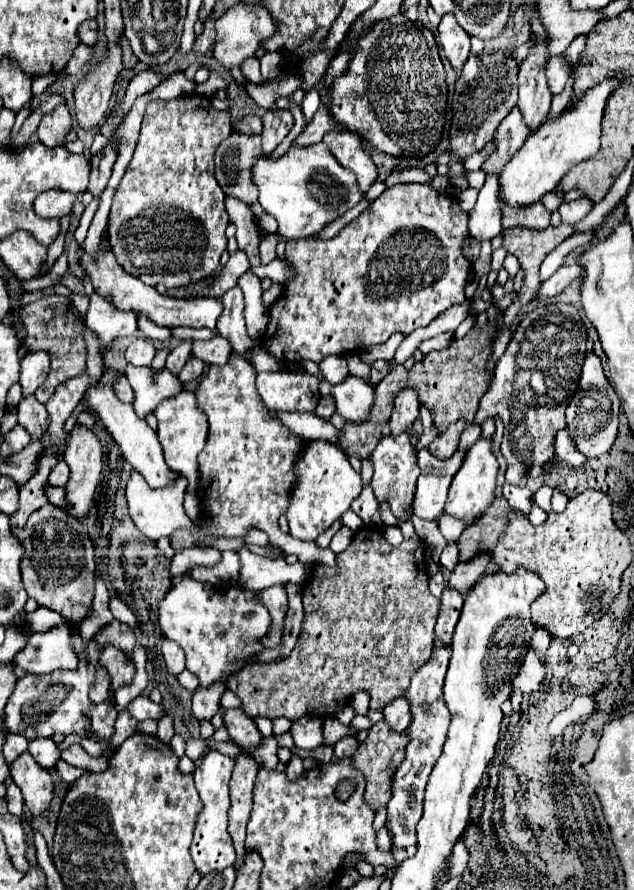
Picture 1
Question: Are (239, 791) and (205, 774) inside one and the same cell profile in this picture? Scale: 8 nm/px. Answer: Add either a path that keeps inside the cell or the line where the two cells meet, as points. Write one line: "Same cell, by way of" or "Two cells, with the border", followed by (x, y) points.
Two cells, with the border (234, 866), (237, 861), (237, 851), (229, 832), (229, 810), (231, 807), (229, 784), (234, 772), (235, 758)

